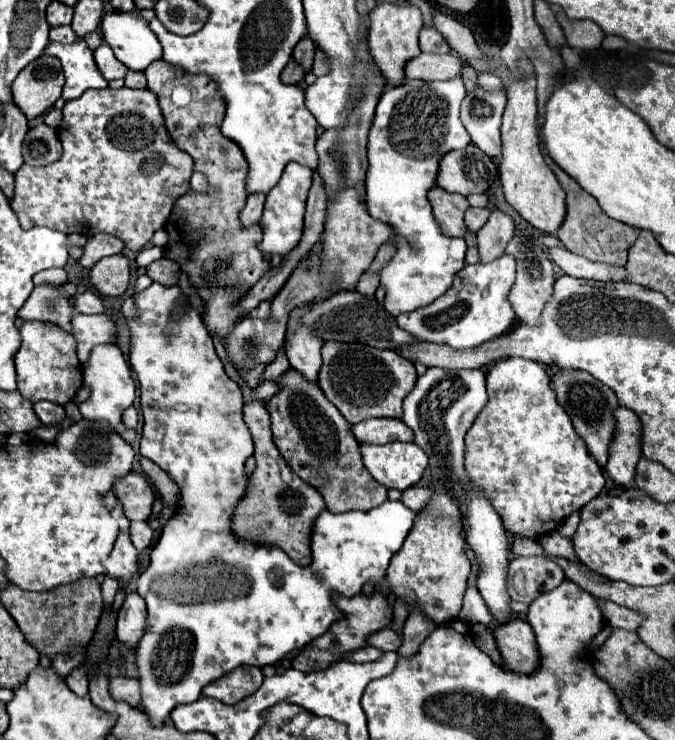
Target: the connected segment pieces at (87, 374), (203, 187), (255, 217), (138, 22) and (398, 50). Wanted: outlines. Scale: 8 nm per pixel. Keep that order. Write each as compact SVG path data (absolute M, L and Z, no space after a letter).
M97 345L91 349L91 355L87 363L83 365L83 385L91 389L91 395L87 401L79 405L79 411L89 421L107 421L111 431L117 429L121 423L121 415L127 407L131 407L133 395L135 395L135 381L131 377L131 369L127 361L121 355L121 349L115 345Z
M195 171L193 177L191 177L191 191L193 193L205 193L205 195L211 191L207 177L199 177L199 171Z
M255 195L255 197L247 199L245 207L239 213L239 219L241 219L243 227L251 227L251 225L259 223L261 213L263 213L263 203L265 203L265 195Z
M131 11L131 13L107 13L101 21L101 29L103 29L105 43L111 45L115 57L131 71L145 71L153 61L161 59L161 45L159 45L157 37L151 33L151 29L147 29L147 21L137 17L135 11Z
M379 1L367 15L367 23L369 23L369 49L371 55L375 57L375 63L383 69L383 77L387 77L389 83L403 83L403 61L409 61L411 57L417 57L421 53L419 43L417 43L417 35L419 29L423 27L423 19L421 19L421 11L417 5L403 1L403 3L383 3Z

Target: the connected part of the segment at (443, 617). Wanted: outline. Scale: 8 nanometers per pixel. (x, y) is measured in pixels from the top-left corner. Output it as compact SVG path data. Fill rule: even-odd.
M431 479L429 489L433 491L429 503L417 513L403 547L391 559L391 565L387 569L387 583L389 591L401 597L409 611L419 609L435 625L441 625L457 619L463 607L471 563L465 555L463 515L459 511L459 505L439 481ZM409 591L413 593L413 597L409 597Z

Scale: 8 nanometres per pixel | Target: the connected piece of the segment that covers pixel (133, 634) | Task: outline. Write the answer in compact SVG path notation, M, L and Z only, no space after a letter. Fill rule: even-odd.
M137 591L127 593L117 619L117 639L135 647L145 631L145 617L147 609L143 597Z

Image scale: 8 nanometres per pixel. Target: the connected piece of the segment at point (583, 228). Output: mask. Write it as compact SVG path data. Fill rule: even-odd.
M549 157L547 163L551 165L551 169L555 171L559 183L563 185L565 193L567 193L567 217L563 221L563 225L557 231L557 237L561 239L561 243L575 255L581 255L585 259L591 261L603 261L603 263L615 263L615 265L625 265L627 263L627 251L629 247L635 243L639 231L617 221L611 219L609 215L603 213L603 209L599 207L597 199L591 197L587 191L583 191L563 169L559 169Z

